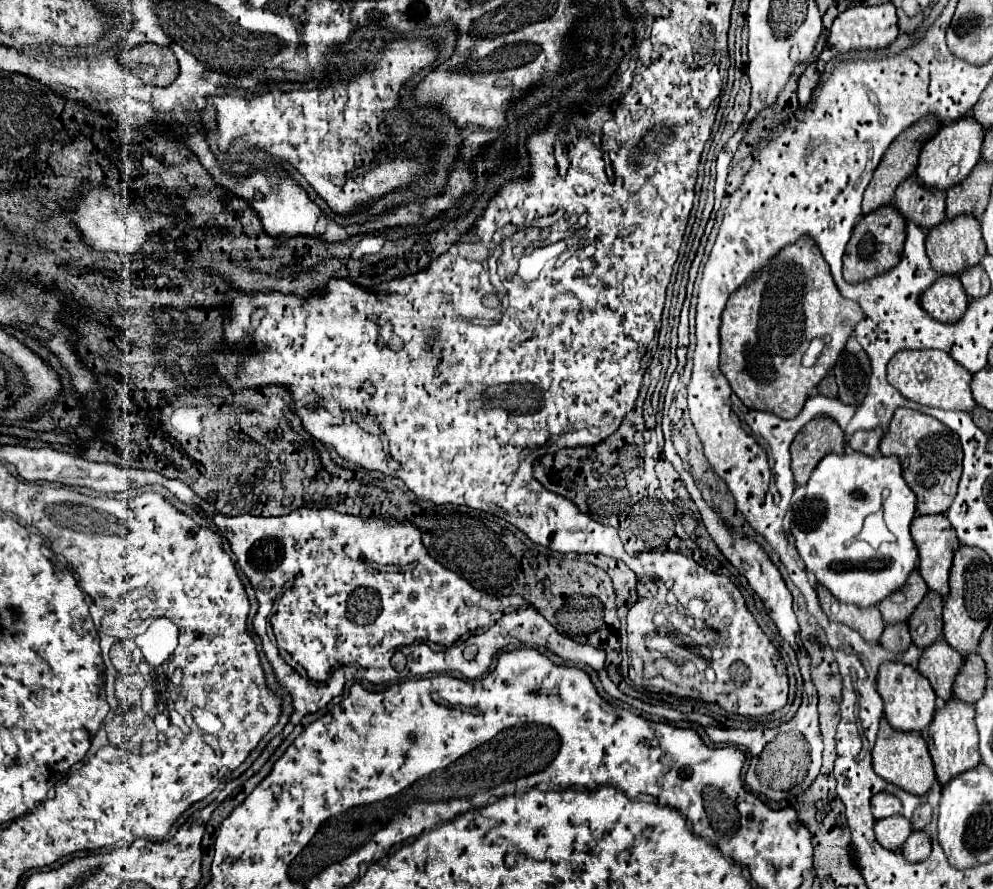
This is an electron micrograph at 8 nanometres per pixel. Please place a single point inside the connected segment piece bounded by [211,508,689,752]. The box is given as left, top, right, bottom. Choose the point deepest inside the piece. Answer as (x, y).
(361, 593)

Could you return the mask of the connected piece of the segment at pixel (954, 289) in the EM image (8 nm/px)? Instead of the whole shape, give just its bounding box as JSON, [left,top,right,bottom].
[921,276,967,324]

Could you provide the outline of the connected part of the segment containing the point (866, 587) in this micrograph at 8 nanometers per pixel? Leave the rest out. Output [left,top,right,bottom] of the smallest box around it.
[791,452,917,608]

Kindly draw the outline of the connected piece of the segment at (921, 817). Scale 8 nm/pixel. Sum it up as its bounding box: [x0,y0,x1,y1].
[911,802,931,830]

